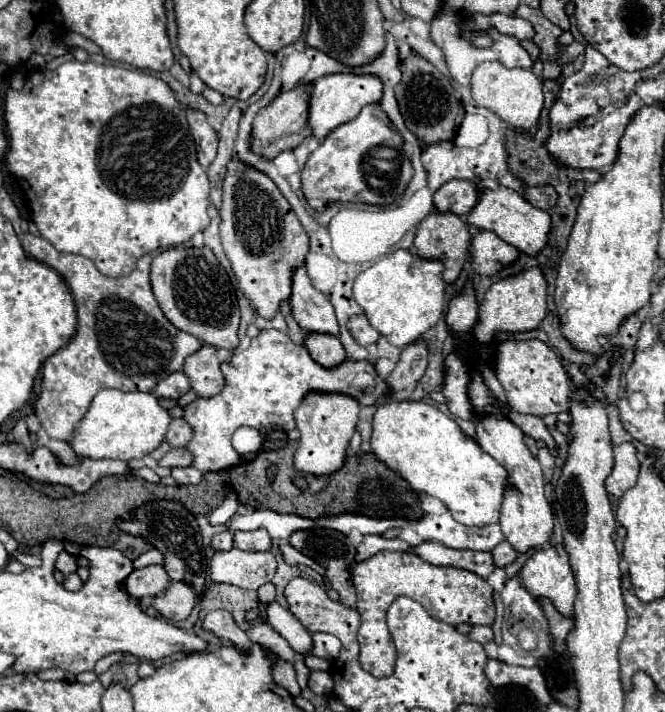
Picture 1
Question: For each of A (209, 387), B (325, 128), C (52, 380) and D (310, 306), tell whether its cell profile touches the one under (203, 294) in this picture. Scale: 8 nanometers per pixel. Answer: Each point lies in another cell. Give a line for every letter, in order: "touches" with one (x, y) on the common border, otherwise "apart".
A: touches (211, 345)
B: apart
C: touches (162, 310)
D: apart

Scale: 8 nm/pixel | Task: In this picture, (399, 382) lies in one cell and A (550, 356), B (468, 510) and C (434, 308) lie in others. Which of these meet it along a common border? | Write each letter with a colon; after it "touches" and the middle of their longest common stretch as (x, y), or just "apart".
A: apart
B: touches (399, 400)
C: touches (411, 342)

